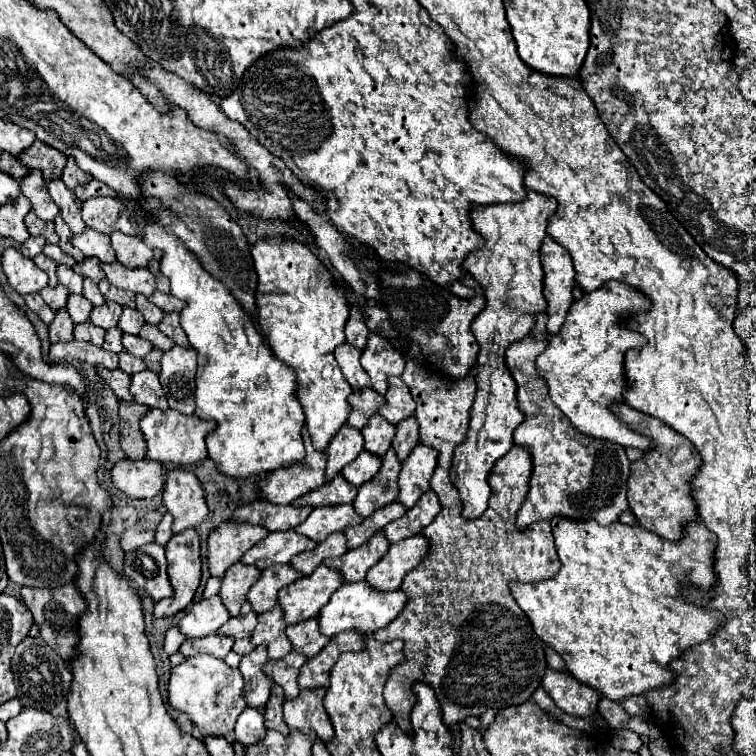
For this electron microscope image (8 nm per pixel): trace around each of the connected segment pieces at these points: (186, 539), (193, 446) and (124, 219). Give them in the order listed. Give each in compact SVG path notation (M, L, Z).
M188 528L180 534L174 534L166 544L166 558L174 594L166 600L156 602L154 618L174 616L176 612L184 610L192 602L200 586L202 560L200 560L200 536L196 528Z
M150 408L146 416L140 420L140 428L144 432L144 438L148 442L148 460L158 460L162 464L196 464L202 462L208 452L206 452L206 434L216 428L216 422L212 420L202 420L198 416L186 416L178 410L158 410Z
M110 196L90 198L82 202L82 220L86 222L86 226L104 234L112 234L114 230L120 230L132 236L136 234L136 226L132 222L132 210L128 208L130 206L118 198L110 198Z

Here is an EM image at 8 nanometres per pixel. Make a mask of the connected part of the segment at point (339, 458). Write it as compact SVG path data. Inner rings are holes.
M344 424L336 436L330 440L326 454L328 454L328 464L326 464L326 480L332 480L334 474L338 474L348 462L352 462L360 452L364 450L364 438L360 430Z

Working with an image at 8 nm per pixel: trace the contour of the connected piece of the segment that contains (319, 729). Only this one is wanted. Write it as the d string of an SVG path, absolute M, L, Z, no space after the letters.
M326 688L302 690L298 698L284 702L284 722L292 730L314 732L318 738L328 742L334 734L332 722L322 706Z

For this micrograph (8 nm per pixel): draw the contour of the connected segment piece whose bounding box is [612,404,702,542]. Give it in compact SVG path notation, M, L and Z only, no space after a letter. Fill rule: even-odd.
M616 404L612 406L612 410L616 412L616 416L620 416L622 422L626 422L630 428L638 432L642 432L644 426L650 422L650 432L642 432L642 434L652 440L652 450L646 452L642 460L632 462L632 470L628 478L630 510L634 512L642 528L670 542L680 540L684 534L684 528L698 520L698 510L692 496L692 478L702 464L698 450L692 446L688 438L674 432L670 426L666 426L662 420L654 416L648 418L644 412L638 412L628 404Z

